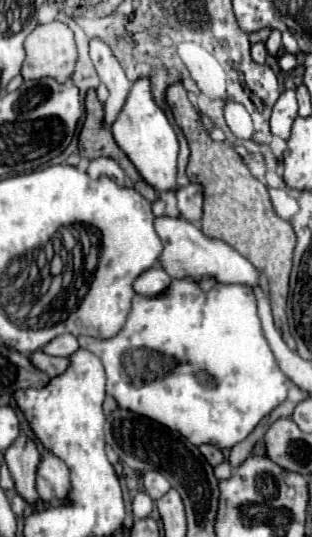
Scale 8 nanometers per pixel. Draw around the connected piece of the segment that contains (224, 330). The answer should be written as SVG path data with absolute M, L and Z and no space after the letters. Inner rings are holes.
M173 280L171 290L167 290L167 294L159 298L135 296L127 322L117 336L107 340L79 336L79 344L81 348L99 354L107 372L107 394L115 396L121 408L143 414L167 426L169 430L179 432L195 446L213 444L221 450L233 448L235 444L243 442L273 408L285 402L289 390L289 380L283 376L279 362L269 348L269 342L261 328L261 320L257 316L255 298L251 298L251 290L247 290L247 286L217 284L209 292L201 292L195 282ZM153 350L159 352L157 358L169 358L169 362L173 364L169 374L163 370L159 374L159 366L153 362Z

